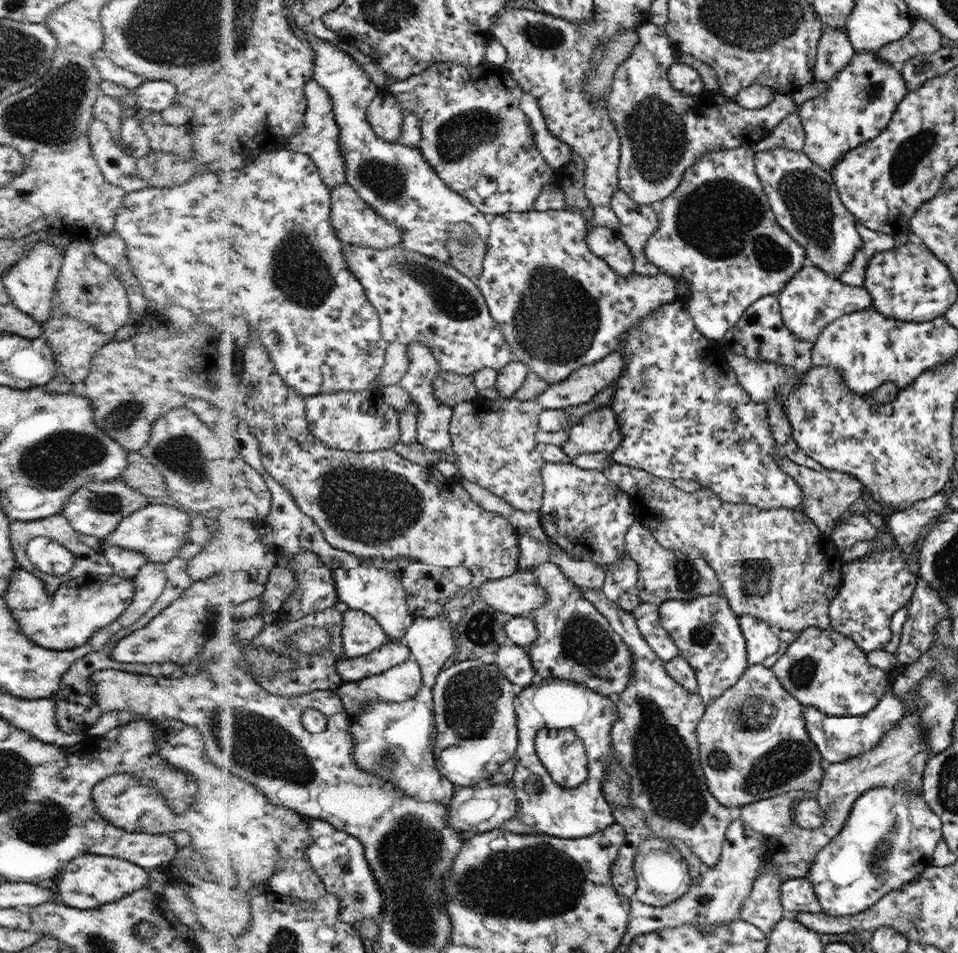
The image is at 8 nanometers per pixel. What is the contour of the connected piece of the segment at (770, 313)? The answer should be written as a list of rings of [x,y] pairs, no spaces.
[[[777,294],[762,297],[754,301],[741,316],[741,320],[726,332],[725,336],[732,351],[752,359],[752,362],[772,362],[778,366],[788,366],[796,370],[798,381],[802,382],[802,377],[813,369],[813,344],[814,342],[804,342],[797,338],[796,331],[790,329],[784,322],[782,310]]]

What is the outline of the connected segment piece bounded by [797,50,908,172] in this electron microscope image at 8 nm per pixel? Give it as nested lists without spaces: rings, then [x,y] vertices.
[[[872,50],[855,52],[849,64],[828,84],[826,93],[803,102],[797,113],[805,132],[802,150],[810,160],[830,172],[849,150],[872,141],[888,128],[897,106],[908,93],[908,86],[899,67],[883,62],[880,54]]]

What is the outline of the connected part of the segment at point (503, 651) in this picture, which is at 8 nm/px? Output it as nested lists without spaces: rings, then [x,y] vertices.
[[[507,642],[495,653],[495,663],[518,690],[528,688],[538,681],[537,672],[534,670],[527,648]]]

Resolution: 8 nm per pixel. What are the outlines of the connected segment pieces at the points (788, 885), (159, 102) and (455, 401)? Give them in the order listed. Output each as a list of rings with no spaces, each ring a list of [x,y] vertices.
[[[806,877],[792,878],[781,885],[781,906],[787,915],[800,914],[800,912],[808,912],[808,914],[820,914],[822,912],[813,886]]]
[[[145,80],[132,91],[137,96],[140,109],[163,111],[176,102],[177,88],[166,80]]]
[[[444,371],[434,381],[436,398],[443,405],[458,406],[462,403],[470,403],[477,399],[478,390],[473,384],[472,375],[458,375],[454,372]]]

